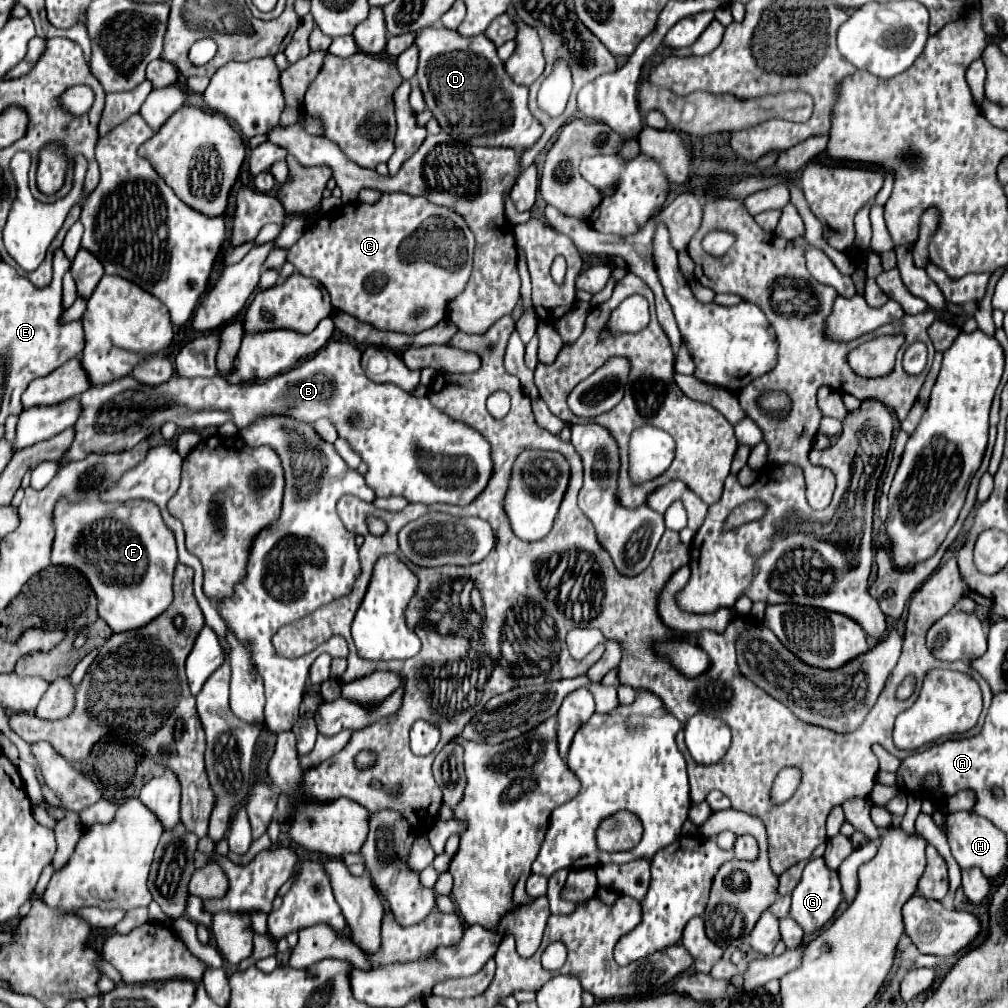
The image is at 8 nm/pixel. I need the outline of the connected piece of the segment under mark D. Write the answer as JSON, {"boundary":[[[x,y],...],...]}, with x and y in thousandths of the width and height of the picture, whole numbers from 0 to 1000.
{"boundary":[[[423,27],[415,31],[411,41],[417,51],[413,80],[421,92],[425,108],[431,112],[438,128],[456,142],[464,144],[498,144],[498,146],[528,146],[540,132],[524,110],[524,86],[512,84],[500,70],[500,63],[492,55],[492,45],[482,35],[458,37],[442,27]]]}

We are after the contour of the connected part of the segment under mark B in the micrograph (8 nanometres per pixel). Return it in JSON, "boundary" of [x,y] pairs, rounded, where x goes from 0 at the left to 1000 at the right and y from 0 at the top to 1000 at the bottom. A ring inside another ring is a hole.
{"boundary":[[[327,338],[321,346],[317,346],[313,352],[306,354],[304,358],[296,360],[292,366],[270,374],[262,380],[248,382],[244,386],[236,386],[236,382],[224,380],[220,374],[208,374],[208,376],[181,376],[171,374],[167,380],[157,384],[147,384],[133,374],[123,374],[113,380],[107,380],[103,384],[91,384],[85,388],[85,398],[81,394],[81,408],[73,422],[73,438],[69,445],[65,447],[65,453],[69,457],[83,455],[87,449],[115,449],[123,445],[131,445],[137,441],[143,434],[151,432],[163,418],[173,418],[181,426],[202,426],[208,422],[222,422],[224,418],[232,418],[236,426],[248,422],[258,412],[290,412],[296,418],[312,420],[313,416],[325,414],[335,424],[335,432],[341,434],[351,447],[357,449],[359,457],[367,463],[367,473],[363,473],[363,481],[373,487],[375,493],[401,493],[405,499],[444,499],[462,503],[478,485],[482,485],[486,477],[486,469],[490,469],[490,459],[486,453],[486,439],[480,438],[476,430],[472,430],[462,420],[450,418],[442,414],[438,408],[435,408],[425,394],[411,394],[397,384],[389,380],[371,380],[367,378],[359,364],[357,364],[357,346],[347,340]],[[167,406],[167,416],[157,408]],[[347,410],[353,410],[357,416],[353,422],[345,420]]]}

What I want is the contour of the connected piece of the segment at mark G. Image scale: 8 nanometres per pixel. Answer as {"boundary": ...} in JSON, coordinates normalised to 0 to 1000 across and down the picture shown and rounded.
{"boundary":[[[804,852],[794,876],[790,878],[790,882],[786,884],[786,900],[784,900],[784,910],[804,928],[810,926],[812,922],[815,922],[829,906],[833,894],[835,894],[835,882],[833,882],[833,870],[831,864],[823,862],[819,858],[819,854],[813,852]]]}

